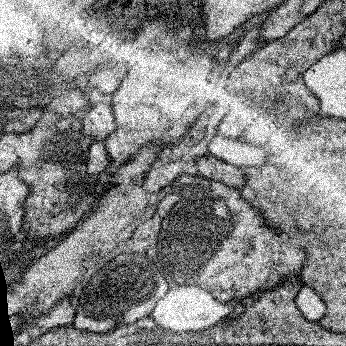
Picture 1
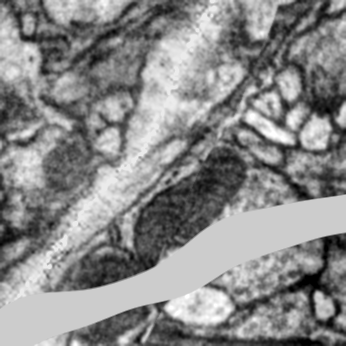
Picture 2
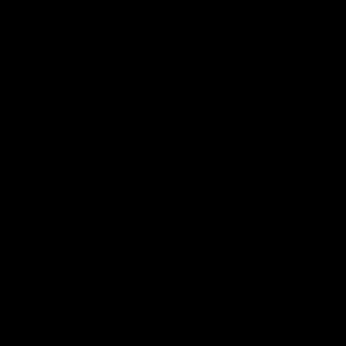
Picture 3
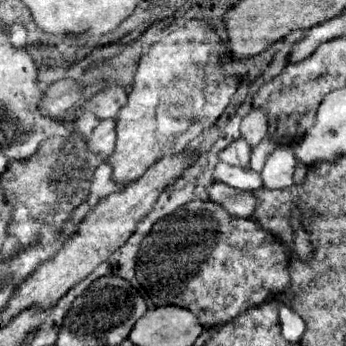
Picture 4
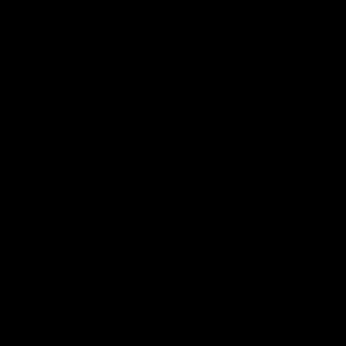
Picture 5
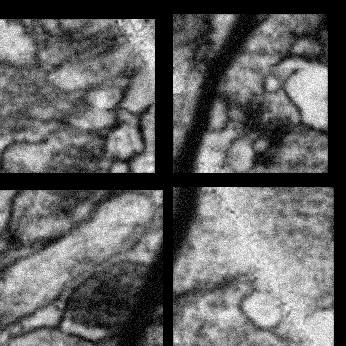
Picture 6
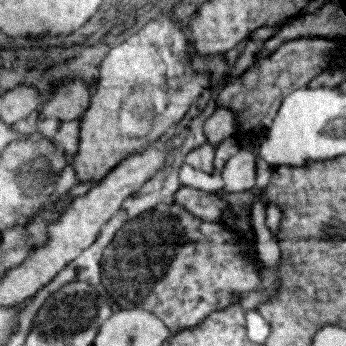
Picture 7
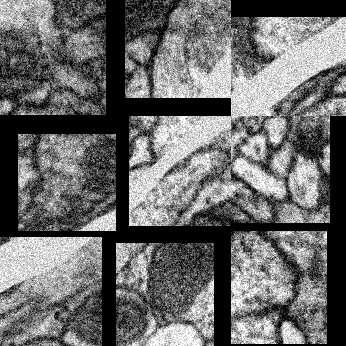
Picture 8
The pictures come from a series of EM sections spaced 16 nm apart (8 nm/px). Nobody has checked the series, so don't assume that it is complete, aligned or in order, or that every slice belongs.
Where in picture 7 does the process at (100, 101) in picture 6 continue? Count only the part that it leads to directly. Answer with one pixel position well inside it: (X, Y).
(72, 98)

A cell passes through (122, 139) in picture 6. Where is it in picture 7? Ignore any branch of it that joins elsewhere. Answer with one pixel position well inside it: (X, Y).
(67, 140)

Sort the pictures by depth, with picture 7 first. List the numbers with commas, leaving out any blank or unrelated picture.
7, 4, 2, 8, 1, 6

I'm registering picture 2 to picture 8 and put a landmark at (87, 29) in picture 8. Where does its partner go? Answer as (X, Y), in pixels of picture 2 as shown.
(75, 71)

